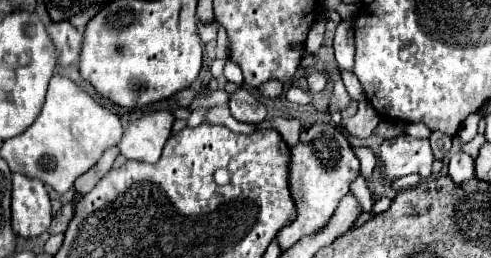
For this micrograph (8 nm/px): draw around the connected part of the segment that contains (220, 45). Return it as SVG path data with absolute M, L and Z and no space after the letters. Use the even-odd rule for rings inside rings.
M224 27L218 29L218 37L216 37L216 59L230 59L230 41L228 41L228 35L226 35Z

